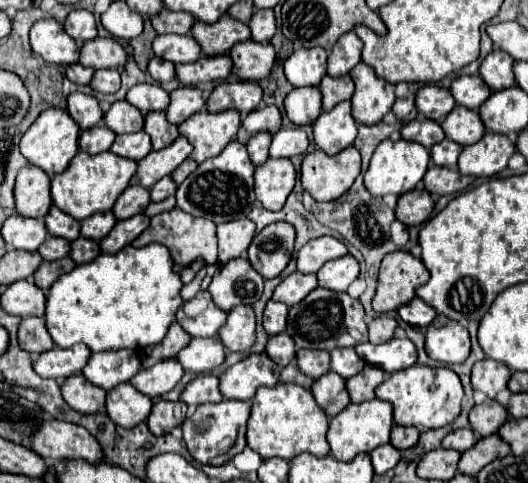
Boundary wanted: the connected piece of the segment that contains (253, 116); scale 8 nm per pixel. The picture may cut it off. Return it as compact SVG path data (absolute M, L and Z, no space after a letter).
M269 105L269 107L255 109L253 113L249 113L243 119L243 125L241 125L239 133L237 133L237 139L241 143L247 143L255 133L267 131L267 133L275 135L279 129L281 129L281 113L279 113L279 109L275 105Z

